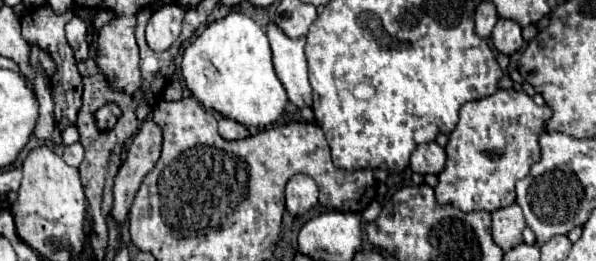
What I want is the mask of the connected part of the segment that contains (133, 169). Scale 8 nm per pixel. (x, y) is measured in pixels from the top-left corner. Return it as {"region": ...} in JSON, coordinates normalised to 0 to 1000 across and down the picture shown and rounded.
{"region":[[[245,460],[235,506],[225,521],[221,559],[215,567],[211,621],[201,636],[201,659],[191,697],[188,828],[198,851],[208,851],[215,835],[215,805],[225,774],[235,697],[268,605],[268,575],[272,575],[272,498],[258,460]]]}

